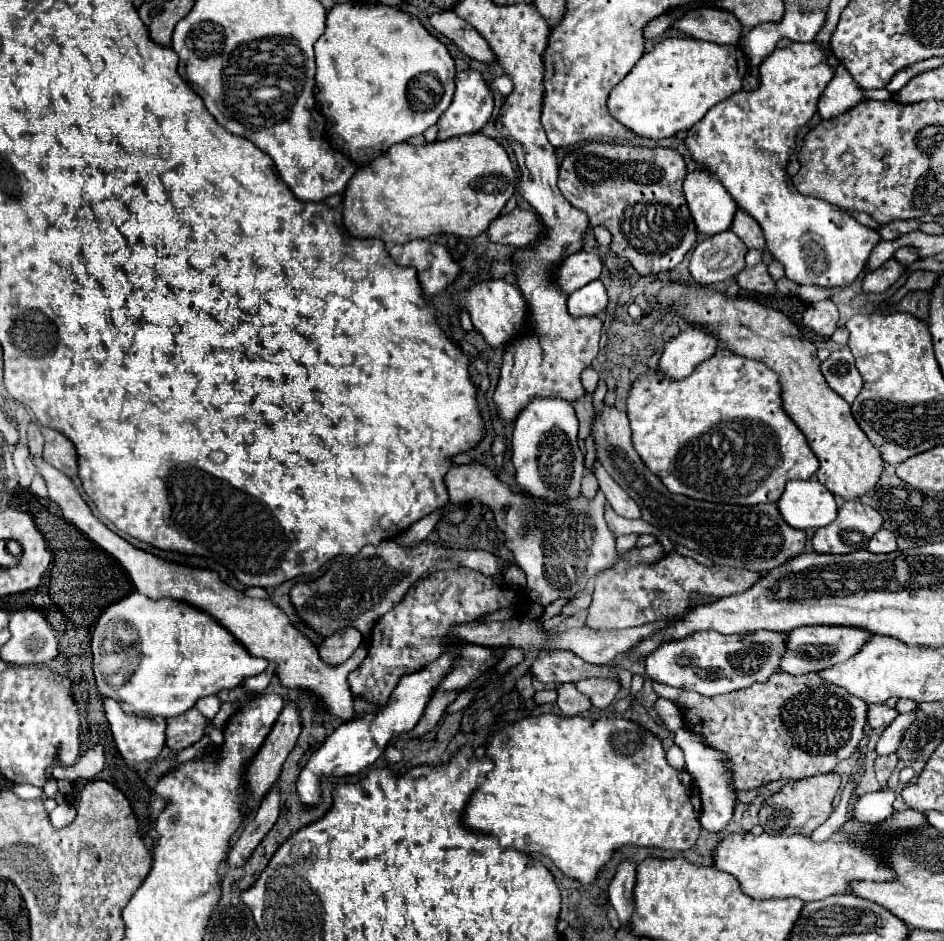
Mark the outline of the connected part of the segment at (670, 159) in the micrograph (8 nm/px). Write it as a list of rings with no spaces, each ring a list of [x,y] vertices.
[[[583,142],[573,152],[565,156],[559,168],[559,190],[567,202],[589,216],[591,226],[605,226],[613,242],[609,248],[629,264],[633,264],[639,276],[657,274],[661,270],[675,268],[683,256],[693,248],[697,230],[687,210],[683,196],[683,180],[687,168],[683,158],[669,148],[635,148],[631,144],[601,144],[601,142]]]

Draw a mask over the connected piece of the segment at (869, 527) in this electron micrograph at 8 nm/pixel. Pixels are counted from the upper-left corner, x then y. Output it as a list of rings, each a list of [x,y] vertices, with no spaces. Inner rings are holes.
[[[847,500],[841,508],[839,508],[839,514],[837,518],[825,526],[825,528],[819,528],[813,536],[813,548],[815,552],[821,552],[821,554],[849,554],[849,552],[857,552],[861,548],[867,546],[869,538],[881,528],[881,516],[877,510],[873,510],[871,506],[865,506],[861,504],[859,500]]]

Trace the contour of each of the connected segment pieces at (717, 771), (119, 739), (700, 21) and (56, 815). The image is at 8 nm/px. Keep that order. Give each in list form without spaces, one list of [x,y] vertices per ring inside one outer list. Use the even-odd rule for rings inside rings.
[[[685,728],[675,732],[675,744],[683,748],[687,772],[695,778],[701,792],[701,800],[703,800],[701,826],[711,834],[723,834],[737,804],[737,790],[733,790],[733,778],[729,778],[729,762],[725,762],[725,756],[719,756],[717,750],[705,746],[705,742],[697,738],[697,734],[689,734],[689,730]]]
[[[103,698],[105,716],[113,732],[115,746],[127,764],[155,760],[165,746],[165,718],[129,716],[113,698]]]
[[[695,8],[689,10],[675,28],[687,36],[715,42],[715,44],[737,44],[743,36],[743,26],[729,10],[721,8]]]
[[[61,802],[51,814],[49,814],[49,820],[51,820],[51,826],[55,830],[61,830],[65,826],[69,826],[73,820],[75,820],[75,814],[77,810],[73,806],[69,806],[67,802]]]

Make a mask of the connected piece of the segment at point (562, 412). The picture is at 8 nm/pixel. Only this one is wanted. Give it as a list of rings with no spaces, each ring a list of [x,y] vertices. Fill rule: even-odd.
[[[535,398],[515,420],[513,426],[513,438],[511,438],[511,462],[515,466],[515,480],[521,488],[521,494],[541,500],[547,504],[553,504],[555,500],[567,502],[569,498],[577,498],[581,494],[581,480],[585,472],[585,456],[579,448],[577,440],[579,420],[573,410],[573,406],[567,400],[561,398]]]

